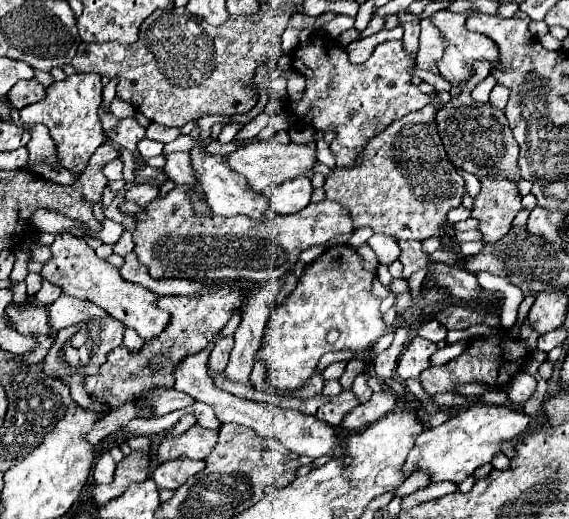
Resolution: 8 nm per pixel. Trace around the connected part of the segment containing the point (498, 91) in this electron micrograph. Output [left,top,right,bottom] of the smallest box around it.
[490,86,510,110]

